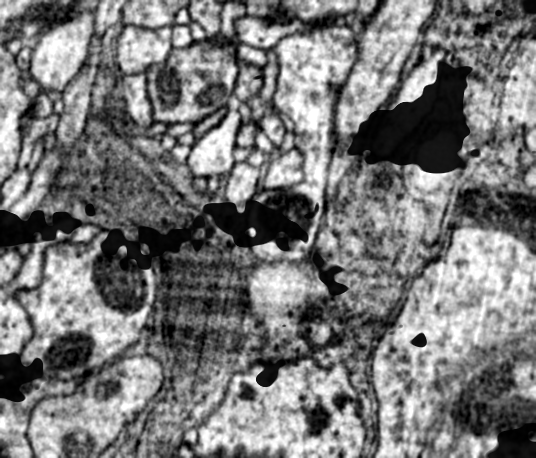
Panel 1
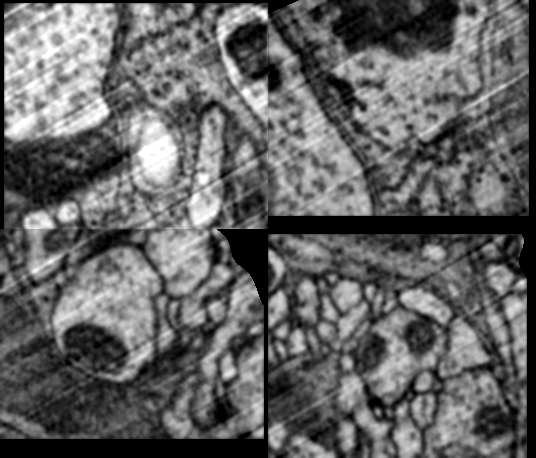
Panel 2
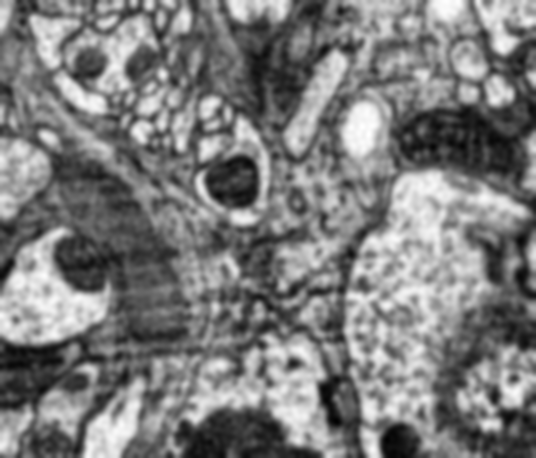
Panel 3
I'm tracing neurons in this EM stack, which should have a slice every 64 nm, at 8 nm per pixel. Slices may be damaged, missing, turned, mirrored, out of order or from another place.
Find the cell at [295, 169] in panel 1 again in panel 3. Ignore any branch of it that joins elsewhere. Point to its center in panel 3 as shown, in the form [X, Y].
[210, 147]

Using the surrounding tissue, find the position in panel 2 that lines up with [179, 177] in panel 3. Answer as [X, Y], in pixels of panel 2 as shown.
[296, 264]

